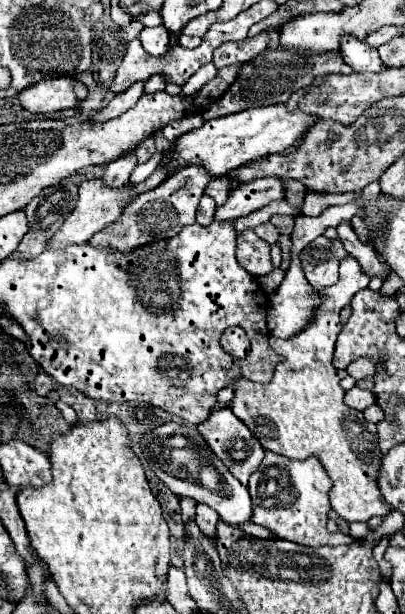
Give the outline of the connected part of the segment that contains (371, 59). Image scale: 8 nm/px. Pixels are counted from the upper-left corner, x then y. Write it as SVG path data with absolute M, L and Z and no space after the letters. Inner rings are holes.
M342 37L340 55L342 55L344 63L352 67L354 73L382 73L386 69L384 61L380 61L376 49L372 49L364 41L358 41L352 37Z

